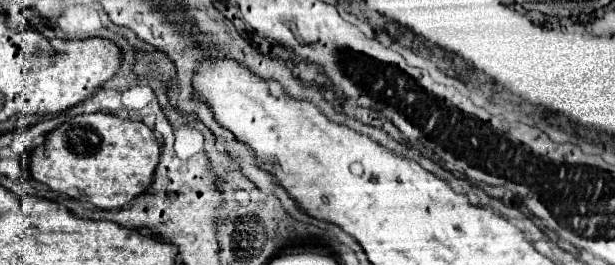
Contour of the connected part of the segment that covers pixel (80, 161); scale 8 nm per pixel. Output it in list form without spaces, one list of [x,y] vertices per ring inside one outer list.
[[[91,113],[77,115],[47,133],[45,141],[29,153],[25,163],[31,177],[51,191],[93,203],[99,209],[117,209],[131,203],[151,185],[159,157],[161,147],[143,121]]]

